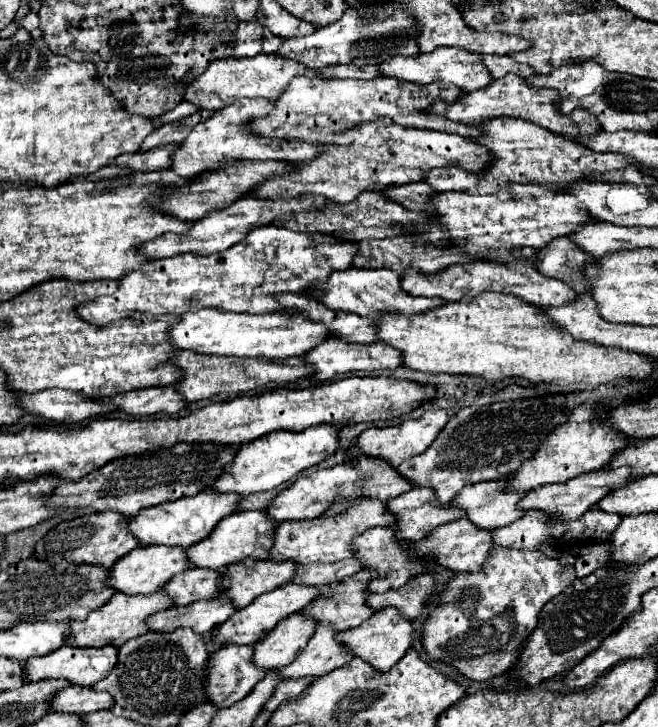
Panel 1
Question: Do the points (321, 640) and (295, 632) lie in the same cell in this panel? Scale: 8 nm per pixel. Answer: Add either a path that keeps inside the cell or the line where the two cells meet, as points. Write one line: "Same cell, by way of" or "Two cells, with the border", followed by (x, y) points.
Two cells, with the border (275, 671), (278, 667), (285, 667), (294, 661), (298, 653), (302, 651), (307, 642), (312, 638), (317, 625)

